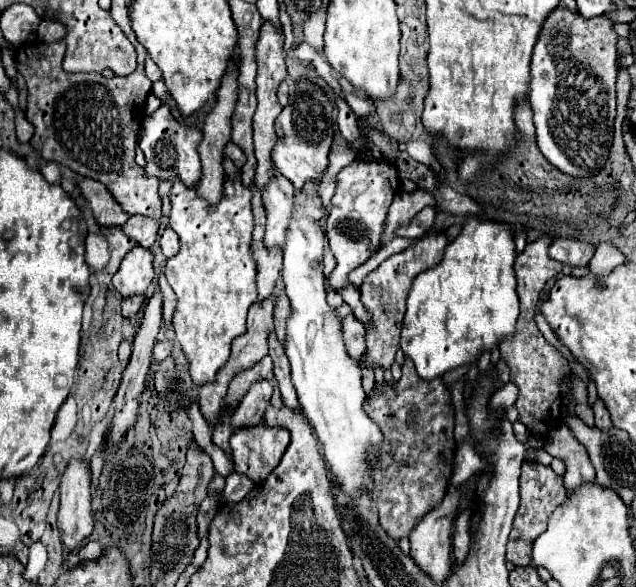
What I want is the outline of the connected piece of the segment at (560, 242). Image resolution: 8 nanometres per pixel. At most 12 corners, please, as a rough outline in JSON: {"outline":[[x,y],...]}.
{"outline":[[554,237],[550,255],[572,267],[586,265],[594,245]]}

